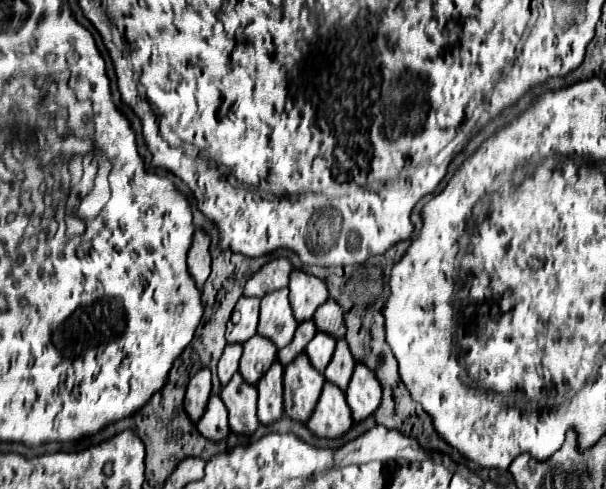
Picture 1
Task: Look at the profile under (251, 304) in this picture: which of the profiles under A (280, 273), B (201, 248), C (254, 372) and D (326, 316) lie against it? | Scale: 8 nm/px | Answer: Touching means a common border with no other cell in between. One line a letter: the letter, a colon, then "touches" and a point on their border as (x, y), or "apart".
A: touches (252, 296)
B: apart
C: touches (249, 338)
D: apart

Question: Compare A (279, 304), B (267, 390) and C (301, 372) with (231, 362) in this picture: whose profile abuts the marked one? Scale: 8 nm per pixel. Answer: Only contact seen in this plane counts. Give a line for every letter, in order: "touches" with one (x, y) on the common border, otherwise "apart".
A: apart
B: apart
C: apart

